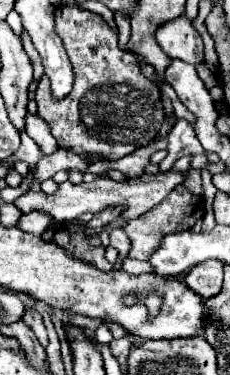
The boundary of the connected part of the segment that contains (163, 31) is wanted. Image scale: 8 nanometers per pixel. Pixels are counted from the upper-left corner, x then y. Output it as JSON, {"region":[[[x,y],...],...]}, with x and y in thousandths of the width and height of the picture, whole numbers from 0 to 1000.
{"region":[[[765,45],[722,67],[696,67],[670,99],[730,152],[791,157],[835,173],[887,163],[878,99],[809,45]]]}

